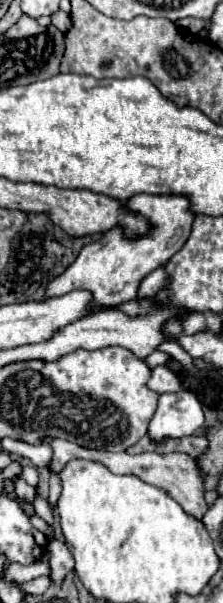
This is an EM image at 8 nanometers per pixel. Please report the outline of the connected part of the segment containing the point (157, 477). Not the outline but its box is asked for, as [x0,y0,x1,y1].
[49,437,207,519]

